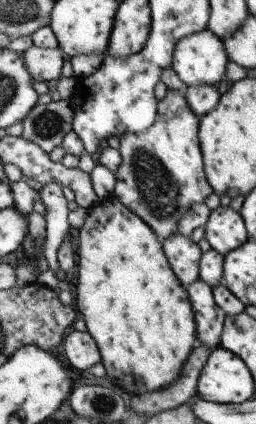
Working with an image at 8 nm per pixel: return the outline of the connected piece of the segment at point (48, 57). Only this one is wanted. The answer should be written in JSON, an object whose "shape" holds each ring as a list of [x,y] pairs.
{"shape":[[[31,46],[23,53],[25,68],[29,70],[33,81],[57,80],[61,76],[66,55],[58,48]]]}

